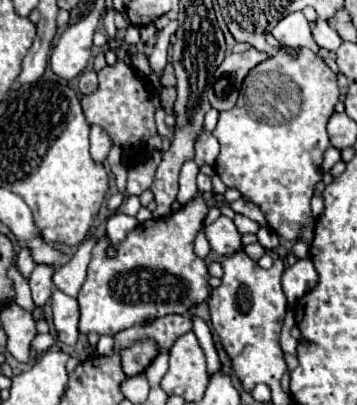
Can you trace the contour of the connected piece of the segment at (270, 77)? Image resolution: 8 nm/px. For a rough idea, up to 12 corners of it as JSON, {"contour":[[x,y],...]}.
{"contour":[[308,47],[280,49],[222,111],[216,173],[284,239],[310,199],[340,101]]}

